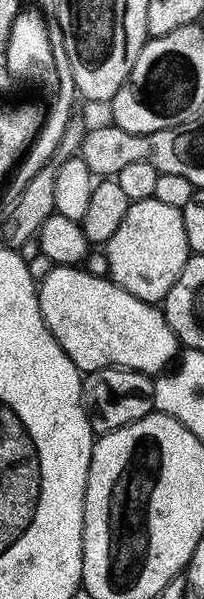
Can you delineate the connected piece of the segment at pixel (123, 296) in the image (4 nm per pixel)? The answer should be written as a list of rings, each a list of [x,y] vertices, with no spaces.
[[[54,265],[49,269],[37,284],[38,304],[48,329],[79,371],[125,367],[154,377],[175,362],[180,351],[178,337],[155,304],[138,299],[109,277],[93,276],[74,265]]]

